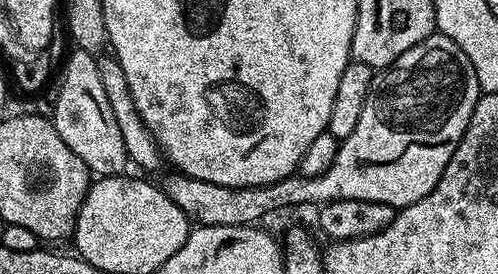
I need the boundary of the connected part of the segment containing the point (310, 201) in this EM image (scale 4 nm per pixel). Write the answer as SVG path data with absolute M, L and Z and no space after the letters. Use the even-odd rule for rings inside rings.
M437 32L422 40L422 44L414 44L410 52L402 52L396 62L383 67L373 77L366 96L366 108L362 108L354 132L341 141L334 164L330 164L322 176L293 176L254 188L226 188L226 184L210 184L210 180L171 172L162 181L162 189L167 198L182 208L189 223L196 226L254 226L263 223L263 218L270 217L275 210L284 210L287 206L319 208L334 200L374 200L378 204L403 208L422 200L422 196L442 180L442 172L446 172L446 164L450 164L450 156L454 156L454 148L458 148L466 124L470 124L470 115L474 113L474 104L478 104L481 93L478 76L474 76L474 67L466 60L466 52L462 52L454 40Z

